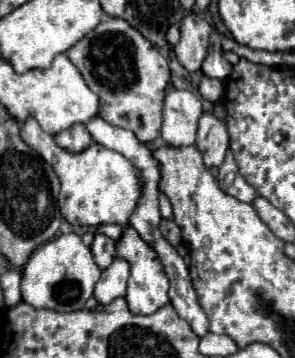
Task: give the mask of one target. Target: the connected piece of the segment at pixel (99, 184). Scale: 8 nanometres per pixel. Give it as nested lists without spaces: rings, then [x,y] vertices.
[[[27,117],[27,121],[21,123],[19,135],[55,169],[57,177],[61,179],[59,209],[61,215],[71,225],[89,225],[89,227],[97,227],[101,223],[127,225],[129,215],[135,209],[135,203],[141,193],[141,181],[137,177],[135,167],[121,153],[111,151],[99,143],[91,143],[81,153],[71,153],[59,147],[53,135],[45,133],[33,117]]]

